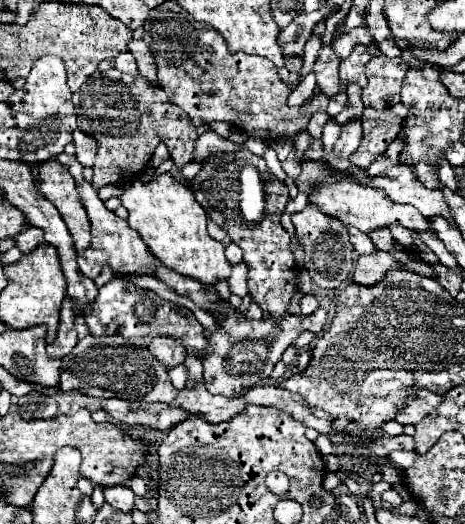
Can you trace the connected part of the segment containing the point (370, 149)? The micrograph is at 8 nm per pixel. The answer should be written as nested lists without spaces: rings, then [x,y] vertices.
[[[366,109],[362,115],[362,129],[364,129],[362,143],[350,161],[366,169],[398,137],[402,129],[402,119],[394,115],[390,109],[380,109],[380,111]]]

